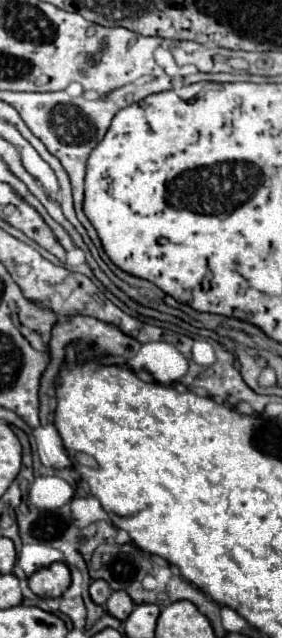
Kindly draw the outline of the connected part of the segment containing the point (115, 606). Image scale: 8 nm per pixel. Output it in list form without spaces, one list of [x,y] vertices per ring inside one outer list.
[[[113,591],[111,597],[107,599],[105,607],[107,607],[109,615],[113,615],[119,621],[125,621],[133,611],[133,601],[129,599],[129,595],[125,591]]]

